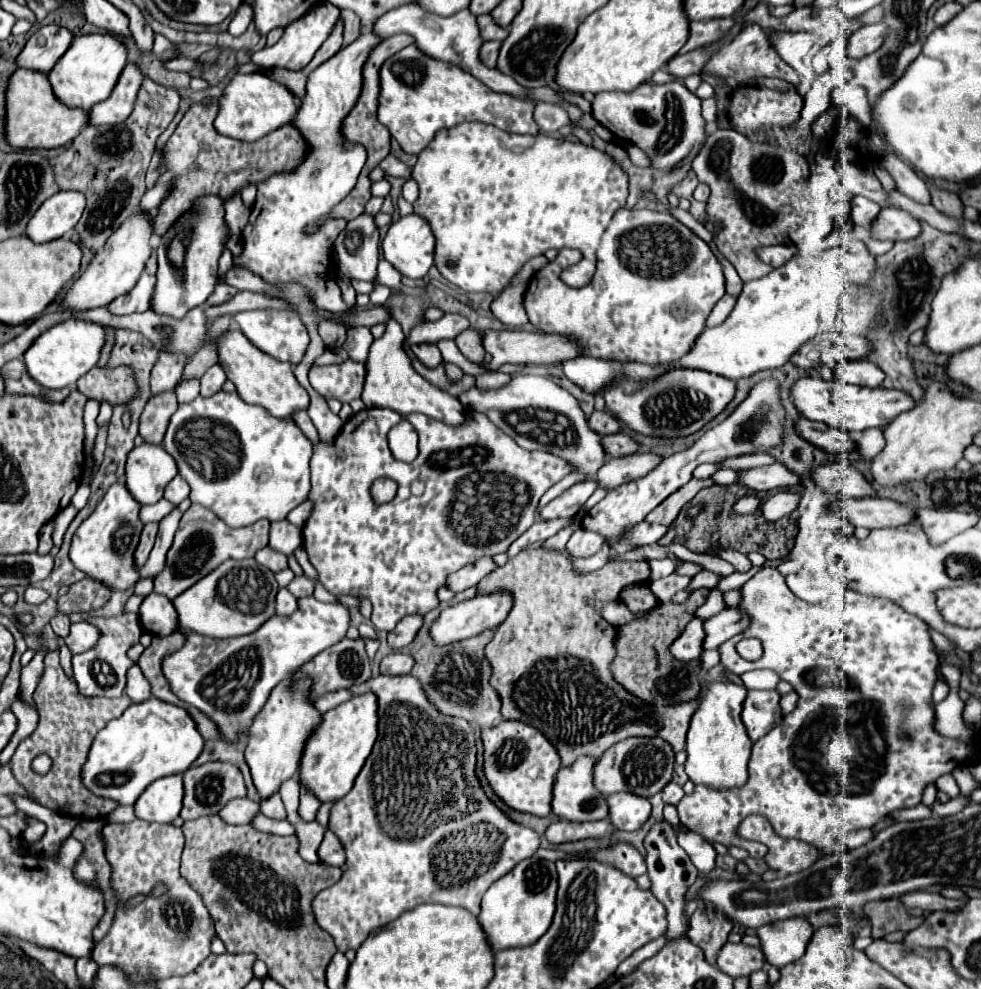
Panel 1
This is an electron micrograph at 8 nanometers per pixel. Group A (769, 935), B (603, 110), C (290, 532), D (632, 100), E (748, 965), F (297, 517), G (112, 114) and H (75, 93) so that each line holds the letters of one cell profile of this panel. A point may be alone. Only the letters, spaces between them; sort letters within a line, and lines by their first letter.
A
B D
C
E
F
G
H

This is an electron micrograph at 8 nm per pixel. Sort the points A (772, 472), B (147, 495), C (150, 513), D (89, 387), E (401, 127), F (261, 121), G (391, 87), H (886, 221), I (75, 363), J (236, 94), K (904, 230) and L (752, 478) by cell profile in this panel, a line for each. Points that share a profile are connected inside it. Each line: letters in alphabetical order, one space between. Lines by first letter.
A L
B
C
D
E G
F J
H K
I

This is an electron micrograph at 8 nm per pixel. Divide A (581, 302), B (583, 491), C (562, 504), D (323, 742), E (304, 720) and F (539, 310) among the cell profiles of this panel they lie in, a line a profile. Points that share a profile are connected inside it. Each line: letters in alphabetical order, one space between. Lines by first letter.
A F
B C
D
E

